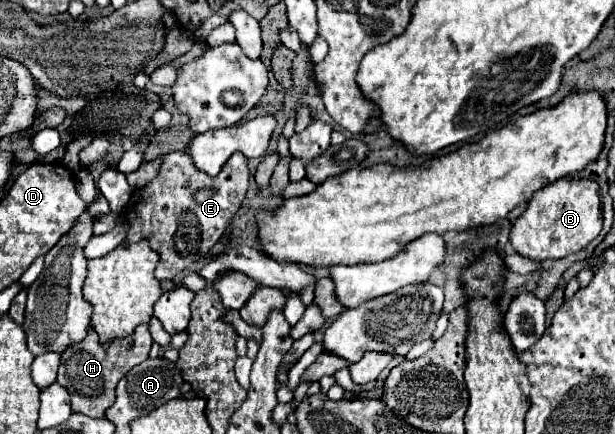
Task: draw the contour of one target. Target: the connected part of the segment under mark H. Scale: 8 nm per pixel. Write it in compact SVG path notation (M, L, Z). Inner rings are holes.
M139 325L129 337L121 341L113 341L113 345L101 345L97 341L97 333L93 329L87 329L85 341L79 345L71 345L61 355L59 365L59 377L57 383L65 387L71 395L71 409L75 413L83 413L87 417L105 417L105 411L115 401L115 387L117 383L139 363L143 363L149 357L149 349L153 345L153 339L149 335L147 325Z

